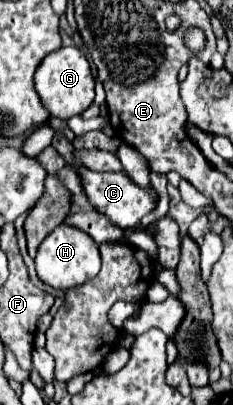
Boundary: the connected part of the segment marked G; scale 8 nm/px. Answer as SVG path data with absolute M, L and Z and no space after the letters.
M62 46L56 52L48 54L36 70L34 76L36 92L42 98L42 104L48 108L50 116L68 120L82 114L94 100L94 78L86 56L76 46Z

